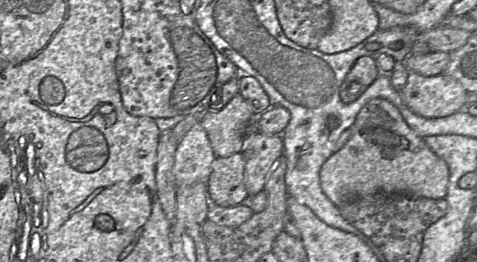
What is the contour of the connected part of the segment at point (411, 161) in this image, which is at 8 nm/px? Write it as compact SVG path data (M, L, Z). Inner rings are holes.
M370 100L351 126L348 142L322 165L320 183L324 194L337 207L378 193L414 198L445 198L449 181L447 163L415 134L399 110L388 100Z

